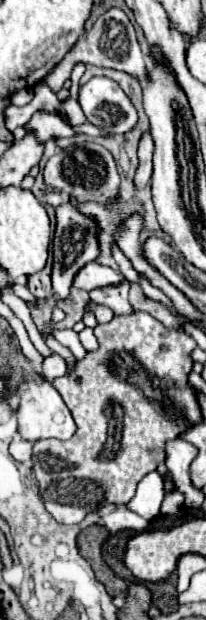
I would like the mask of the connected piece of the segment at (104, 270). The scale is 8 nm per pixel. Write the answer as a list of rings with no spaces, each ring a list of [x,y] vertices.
[[[90,262],[84,268],[80,268],[72,286],[82,288],[82,290],[92,290],[92,288],[108,286],[108,284],[118,284],[120,280],[122,280],[122,274],[118,274],[116,270],[112,270],[108,266],[100,266],[96,262]]]

